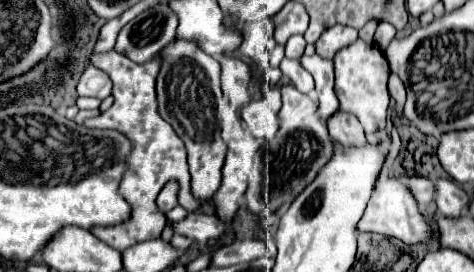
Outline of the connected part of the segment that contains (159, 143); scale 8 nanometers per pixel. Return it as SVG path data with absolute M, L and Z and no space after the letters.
M111 50L103 54L93 54L91 64L101 68L109 74L113 82L113 106L97 118L85 120L87 128L103 128L103 130L117 130L131 140L131 156L127 156L127 168L123 172L123 180L119 182L119 194L131 204L131 216L123 224L115 224L115 228L93 228L93 236L103 240L105 244L125 250L137 242L153 240L161 236L167 218L159 212L155 198L161 188L169 180L179 182L177 202L187 212L195 212L201 204L191 196L189 188L189 170L187 170L187 152L181 138L173 132L171 124L167 124L157 112L157 98L155 98L155 78L159 74L159 58L153 58L147 64L135 64L127 56Z

